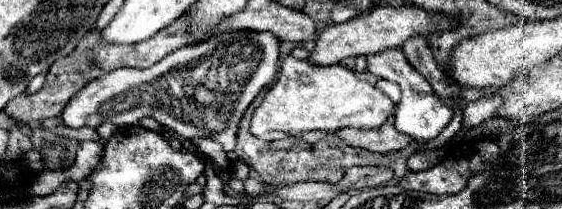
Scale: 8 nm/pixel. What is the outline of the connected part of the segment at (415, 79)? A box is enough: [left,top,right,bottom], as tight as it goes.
[366,52,454,142]

